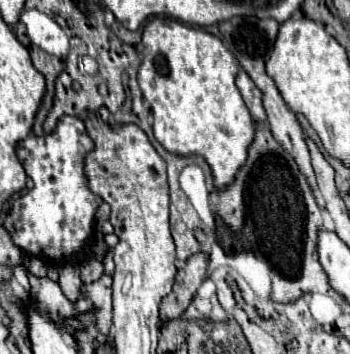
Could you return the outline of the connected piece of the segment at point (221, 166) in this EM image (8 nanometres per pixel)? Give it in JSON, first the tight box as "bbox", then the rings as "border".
{"bbox":[138,17,254,187],"border":[[[152,17],[144,27],[142,45],[144,51],[142,65],[138,69],[138,83],[144,99],[150,103],[152,109],[154,137],[172,153],[202,155],[214,173],[216,187],[232,183],[234,171],[238,171],[238,167],[244,163],[248,145],[254,137],[250,111],[244,105],[242,95],[234,83],[238,73],[238,61],[216,35],[170,17]]]}

